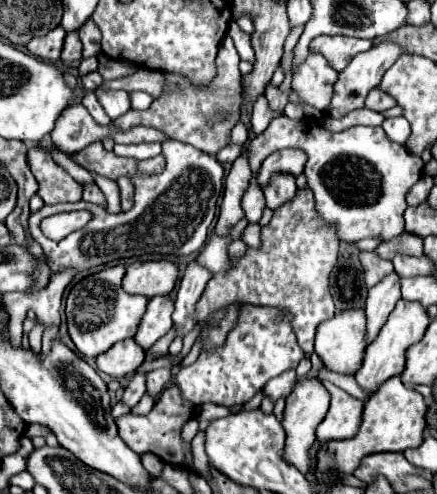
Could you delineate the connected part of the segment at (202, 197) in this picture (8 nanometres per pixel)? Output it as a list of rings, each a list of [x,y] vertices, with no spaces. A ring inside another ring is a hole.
[[[165,139],[161,143],[163,157],[167,159],[167,167],[161,175],[153,177],[135,177],[135,205],[133,209],[111,215],[103,207],[89,205],[87,201],[77,203],[59,203],[59,205],[45,205],[41,211],[31,213],[29,217],[29,231],[37,243],[41,243],[45,255],[49,257],[51,271],[61,271],[63,267],[77,267],[77,271],[85,271],[95,265],[103,265],[109,261],[125,259],[125,257],[141,257],[141,255],[189,255],[199,251],[207,243],[209,225],[215,219],[217,199],[221,195],[221,179],[223,167],[221,163],[185,145],[175,139]],[[87,209],[93,219],[79,231],[67,235],[61,241],[47,239],[39,223],[41,219],[61,213],[61,211],[75,211]]]

